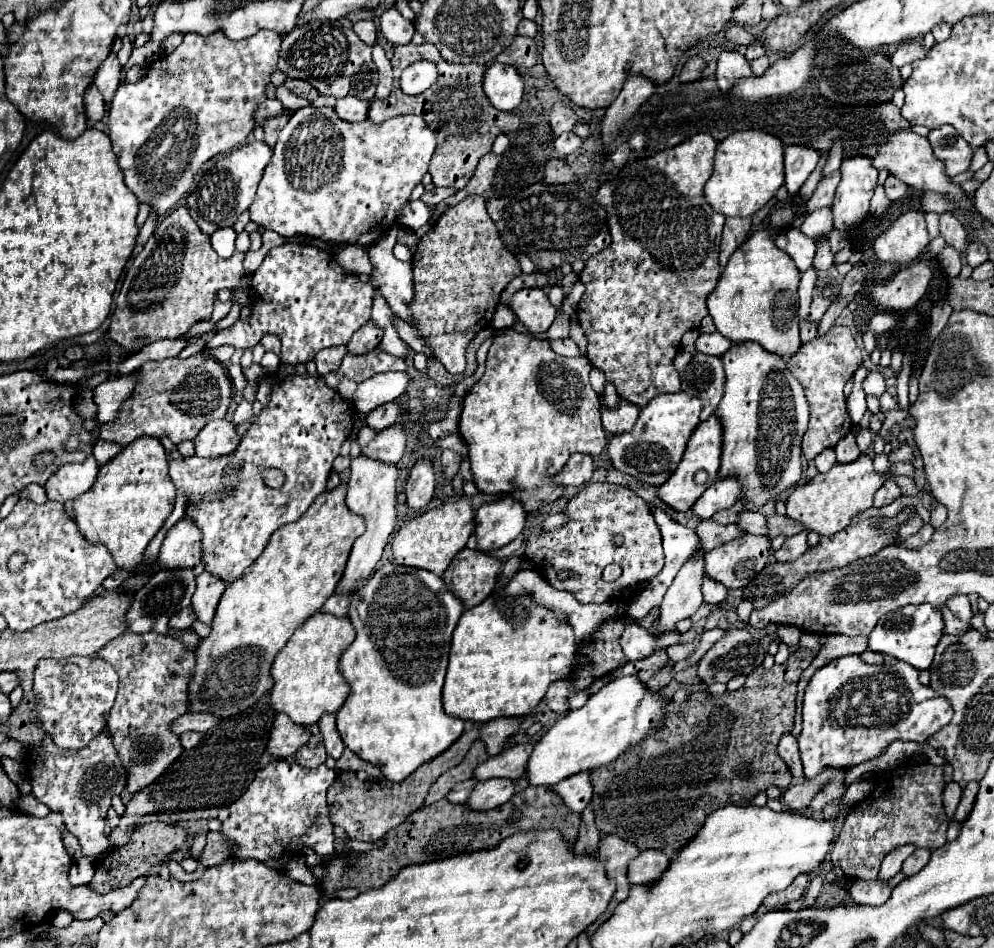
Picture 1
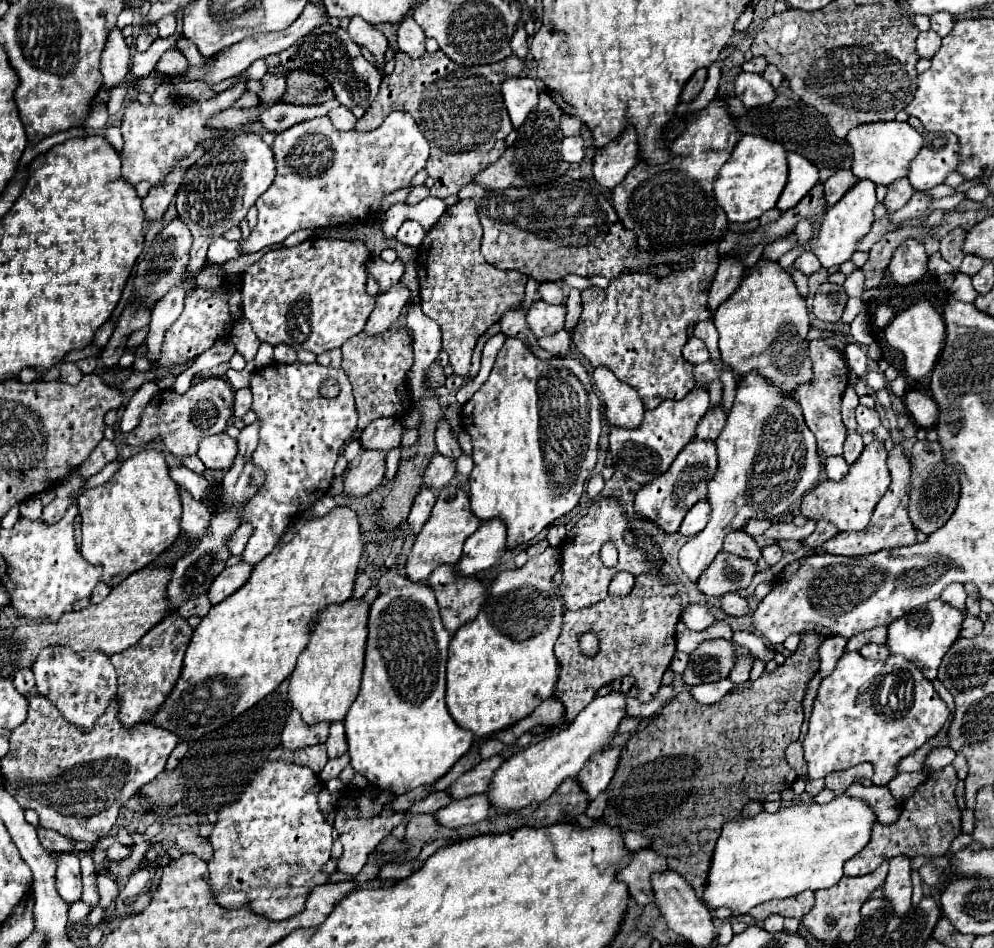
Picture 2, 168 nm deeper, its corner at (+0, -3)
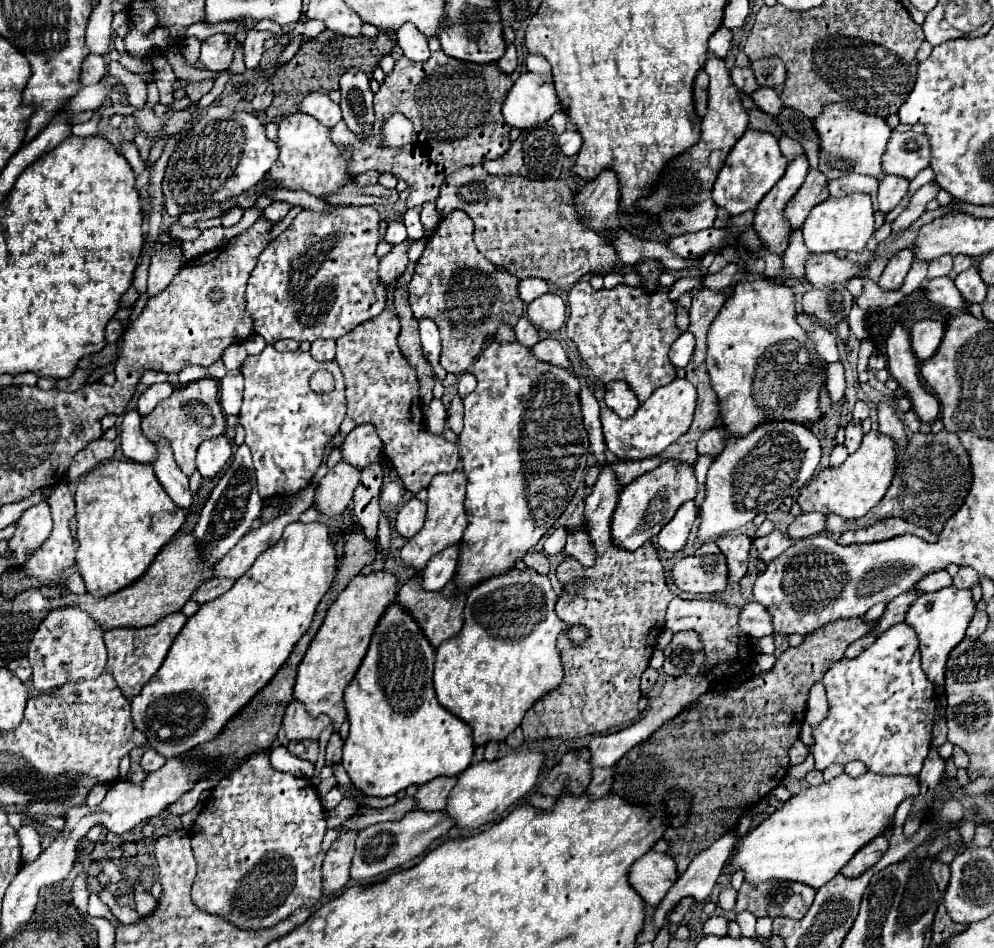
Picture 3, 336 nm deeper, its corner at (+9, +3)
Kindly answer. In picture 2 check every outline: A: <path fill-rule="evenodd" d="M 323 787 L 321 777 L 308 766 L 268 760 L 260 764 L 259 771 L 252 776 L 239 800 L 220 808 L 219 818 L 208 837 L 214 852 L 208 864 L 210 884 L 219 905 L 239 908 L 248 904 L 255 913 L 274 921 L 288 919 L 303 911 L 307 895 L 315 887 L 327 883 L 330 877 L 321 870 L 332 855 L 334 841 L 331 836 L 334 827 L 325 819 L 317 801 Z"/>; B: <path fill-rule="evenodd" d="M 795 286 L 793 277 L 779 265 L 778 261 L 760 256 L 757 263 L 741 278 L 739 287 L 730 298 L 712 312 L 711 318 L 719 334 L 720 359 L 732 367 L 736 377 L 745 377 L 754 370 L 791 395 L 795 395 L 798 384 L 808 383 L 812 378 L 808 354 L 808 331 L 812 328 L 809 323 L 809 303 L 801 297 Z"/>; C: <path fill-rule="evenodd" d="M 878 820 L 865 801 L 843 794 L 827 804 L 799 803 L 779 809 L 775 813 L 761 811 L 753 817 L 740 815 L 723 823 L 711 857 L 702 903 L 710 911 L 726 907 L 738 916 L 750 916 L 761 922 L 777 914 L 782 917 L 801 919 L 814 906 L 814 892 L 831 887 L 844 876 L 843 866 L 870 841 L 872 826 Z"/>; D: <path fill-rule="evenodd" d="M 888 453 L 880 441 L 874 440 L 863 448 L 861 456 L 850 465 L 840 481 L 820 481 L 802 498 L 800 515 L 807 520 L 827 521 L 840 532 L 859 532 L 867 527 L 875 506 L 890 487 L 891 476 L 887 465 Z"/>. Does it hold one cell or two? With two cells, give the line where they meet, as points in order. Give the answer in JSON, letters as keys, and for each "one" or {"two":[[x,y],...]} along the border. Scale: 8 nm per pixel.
{"A":"one","B":"one","C":{"two":[[813,892],[810,889],[805,889],[783,898],[771,898],[755,905],[747,915]]},"D":"one"}

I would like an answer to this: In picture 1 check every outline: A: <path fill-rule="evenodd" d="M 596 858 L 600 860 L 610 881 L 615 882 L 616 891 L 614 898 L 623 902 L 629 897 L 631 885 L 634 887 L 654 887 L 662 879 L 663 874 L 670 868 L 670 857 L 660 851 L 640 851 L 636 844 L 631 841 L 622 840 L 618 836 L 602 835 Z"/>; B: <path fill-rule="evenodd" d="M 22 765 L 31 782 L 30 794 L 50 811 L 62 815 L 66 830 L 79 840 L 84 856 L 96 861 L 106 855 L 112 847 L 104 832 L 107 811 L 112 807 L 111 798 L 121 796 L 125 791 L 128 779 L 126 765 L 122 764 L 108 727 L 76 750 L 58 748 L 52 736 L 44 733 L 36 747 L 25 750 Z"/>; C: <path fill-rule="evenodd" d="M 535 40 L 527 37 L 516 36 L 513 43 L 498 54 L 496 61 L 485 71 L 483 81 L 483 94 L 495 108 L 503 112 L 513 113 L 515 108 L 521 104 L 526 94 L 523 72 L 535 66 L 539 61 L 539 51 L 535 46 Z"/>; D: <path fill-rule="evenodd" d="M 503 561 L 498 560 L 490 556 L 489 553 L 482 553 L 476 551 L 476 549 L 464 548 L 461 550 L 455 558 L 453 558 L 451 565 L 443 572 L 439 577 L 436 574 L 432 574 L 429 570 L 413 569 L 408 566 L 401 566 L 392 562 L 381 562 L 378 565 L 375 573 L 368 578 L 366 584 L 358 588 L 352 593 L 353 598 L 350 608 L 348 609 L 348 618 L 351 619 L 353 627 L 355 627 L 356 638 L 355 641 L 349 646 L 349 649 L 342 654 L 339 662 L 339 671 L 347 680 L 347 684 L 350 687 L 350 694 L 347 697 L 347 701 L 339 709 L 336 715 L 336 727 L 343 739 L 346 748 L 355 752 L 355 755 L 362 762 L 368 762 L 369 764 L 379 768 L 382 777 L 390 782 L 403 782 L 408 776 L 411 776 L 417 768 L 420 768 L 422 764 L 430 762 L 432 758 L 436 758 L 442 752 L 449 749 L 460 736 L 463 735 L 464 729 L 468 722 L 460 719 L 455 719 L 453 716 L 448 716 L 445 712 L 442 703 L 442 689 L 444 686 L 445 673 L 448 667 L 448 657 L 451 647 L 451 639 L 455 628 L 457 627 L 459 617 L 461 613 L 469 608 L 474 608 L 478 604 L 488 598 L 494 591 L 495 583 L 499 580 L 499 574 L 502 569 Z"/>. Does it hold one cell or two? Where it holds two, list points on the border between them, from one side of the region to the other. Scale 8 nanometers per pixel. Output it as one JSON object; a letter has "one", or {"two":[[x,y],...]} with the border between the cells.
{"A":{"two":[[640,851],[627,868],[626,877],[630,885]]},"B":"one","C":{"two":[[496,61],[509,63],[522,72]]},"D":{"two":[[440,576],[445,587],[455,596],[464,610]]}}

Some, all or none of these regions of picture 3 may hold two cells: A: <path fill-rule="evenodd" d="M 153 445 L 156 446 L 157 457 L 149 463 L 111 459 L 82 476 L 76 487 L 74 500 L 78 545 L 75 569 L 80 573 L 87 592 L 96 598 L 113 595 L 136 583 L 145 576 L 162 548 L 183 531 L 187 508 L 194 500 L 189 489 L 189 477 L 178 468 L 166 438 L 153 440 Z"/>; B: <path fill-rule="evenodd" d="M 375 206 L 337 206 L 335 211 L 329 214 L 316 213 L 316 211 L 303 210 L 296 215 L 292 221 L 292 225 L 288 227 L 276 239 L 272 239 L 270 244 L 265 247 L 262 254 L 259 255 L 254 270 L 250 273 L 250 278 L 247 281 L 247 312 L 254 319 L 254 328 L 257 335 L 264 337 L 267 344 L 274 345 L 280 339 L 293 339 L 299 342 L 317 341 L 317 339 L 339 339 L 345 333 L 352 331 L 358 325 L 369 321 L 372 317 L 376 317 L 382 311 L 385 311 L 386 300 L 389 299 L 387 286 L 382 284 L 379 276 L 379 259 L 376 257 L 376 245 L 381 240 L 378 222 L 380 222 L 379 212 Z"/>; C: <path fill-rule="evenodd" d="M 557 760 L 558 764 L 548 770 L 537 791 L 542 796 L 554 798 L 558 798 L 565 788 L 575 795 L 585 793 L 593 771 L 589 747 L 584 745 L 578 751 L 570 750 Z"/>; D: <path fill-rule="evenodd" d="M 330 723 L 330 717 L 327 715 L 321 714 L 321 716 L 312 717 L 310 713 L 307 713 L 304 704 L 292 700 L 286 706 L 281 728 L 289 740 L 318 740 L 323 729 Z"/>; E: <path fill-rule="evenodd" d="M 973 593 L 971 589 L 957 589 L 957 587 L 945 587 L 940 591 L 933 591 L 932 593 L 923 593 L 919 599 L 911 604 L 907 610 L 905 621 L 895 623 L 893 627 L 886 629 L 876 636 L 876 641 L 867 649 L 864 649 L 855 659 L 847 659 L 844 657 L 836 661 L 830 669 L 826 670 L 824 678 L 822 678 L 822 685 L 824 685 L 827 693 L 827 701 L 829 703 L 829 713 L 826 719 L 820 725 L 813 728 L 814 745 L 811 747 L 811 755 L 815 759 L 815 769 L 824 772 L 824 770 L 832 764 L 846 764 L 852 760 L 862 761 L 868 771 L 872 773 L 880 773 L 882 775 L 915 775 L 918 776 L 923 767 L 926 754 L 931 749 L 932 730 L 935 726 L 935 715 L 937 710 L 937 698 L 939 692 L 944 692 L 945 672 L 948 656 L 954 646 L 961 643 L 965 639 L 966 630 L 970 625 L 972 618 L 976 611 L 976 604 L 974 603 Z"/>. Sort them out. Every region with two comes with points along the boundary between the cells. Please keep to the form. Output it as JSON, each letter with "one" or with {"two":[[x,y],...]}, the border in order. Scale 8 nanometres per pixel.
{"A":{"two":[[149,463],[164,492],[176,505],[186,510]]},"B":"one","C":"one","D":"one","E":{"two":[[905,620],[917,634],[920,664],[925,672],[925,676],[939,691]]}}

